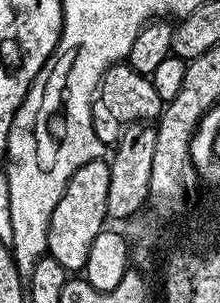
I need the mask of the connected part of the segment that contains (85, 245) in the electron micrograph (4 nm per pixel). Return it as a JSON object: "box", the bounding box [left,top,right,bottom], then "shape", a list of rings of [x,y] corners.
{"box":[48,160,110,271],"shape":[[[106,160],[85,163],[69,179],[57,207],[53,207],[53,215],[49,219],[48,254],[61,263],[69,271],[86,270],[89,259],[89,247],[93,247],[93,239],[108,224],[109,218],[105,207],[105,198],[109,195],[110,164]]]}

